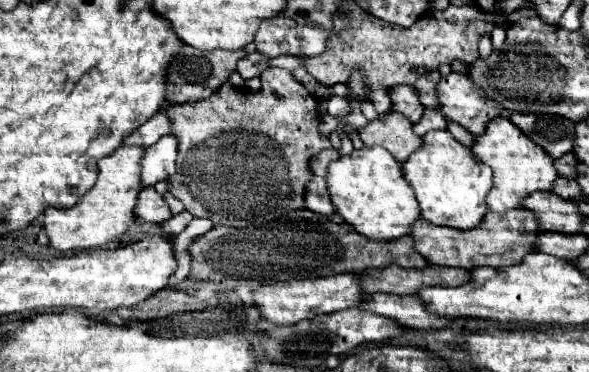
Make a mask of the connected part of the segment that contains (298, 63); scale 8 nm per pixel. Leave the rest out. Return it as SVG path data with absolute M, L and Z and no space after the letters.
M279 56L279 58L273 58L273 60L271 60L271 66L279 66L279 68L285 68L285 70L289 70L289 72L293 72L293 70L297 70L297 68L305 68L303 60L291 58L291 56Z

